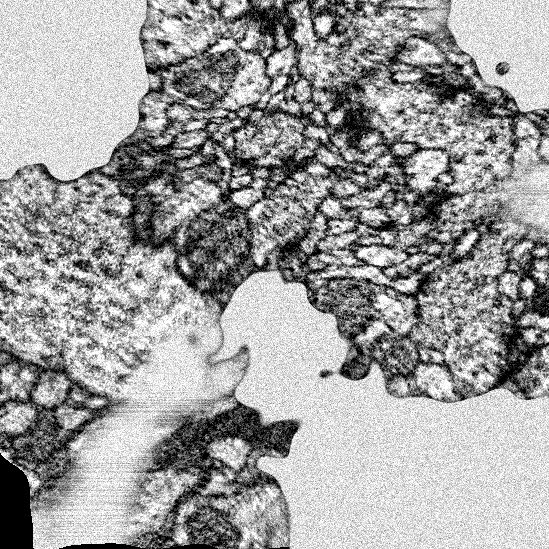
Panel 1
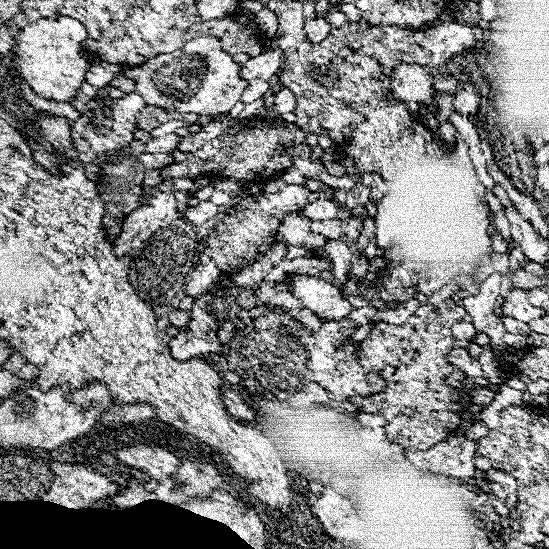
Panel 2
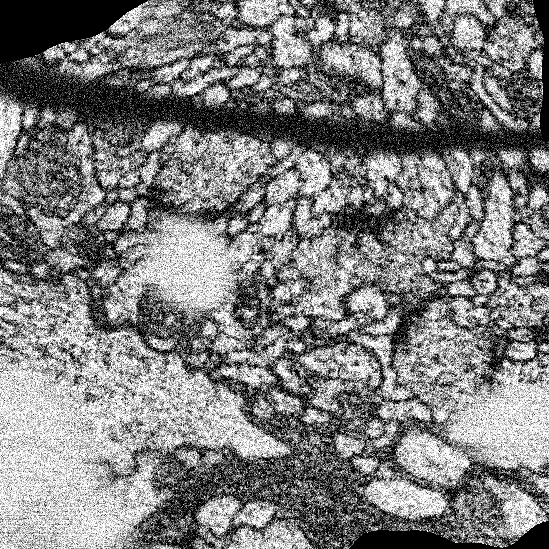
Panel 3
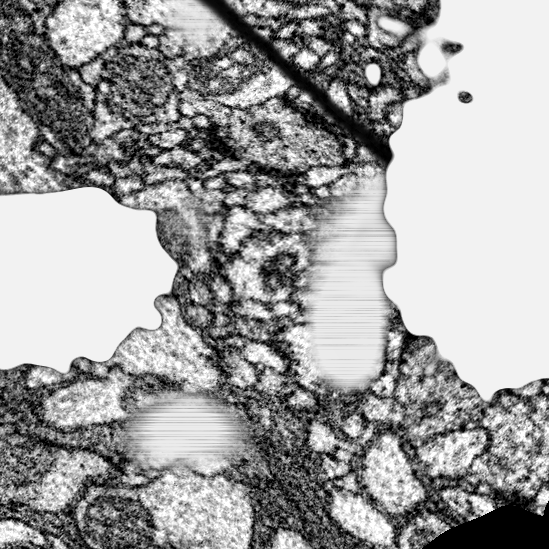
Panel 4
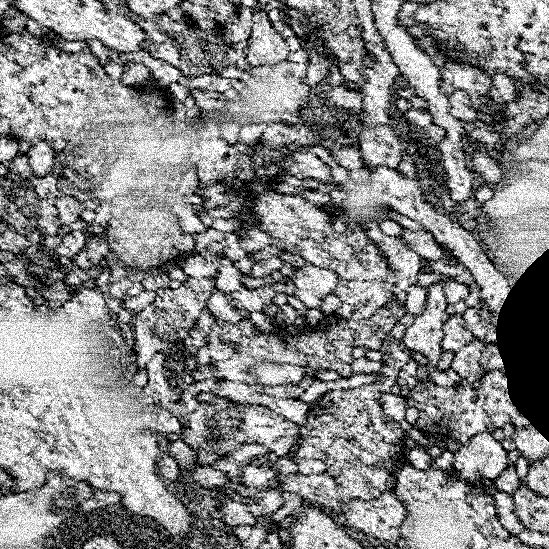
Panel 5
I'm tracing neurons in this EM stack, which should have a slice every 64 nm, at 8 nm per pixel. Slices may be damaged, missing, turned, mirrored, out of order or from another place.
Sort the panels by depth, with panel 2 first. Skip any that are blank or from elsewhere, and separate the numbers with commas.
2, 1, 5, 3, 4

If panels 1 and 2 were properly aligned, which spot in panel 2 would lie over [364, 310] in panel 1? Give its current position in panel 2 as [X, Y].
[295, 368]

